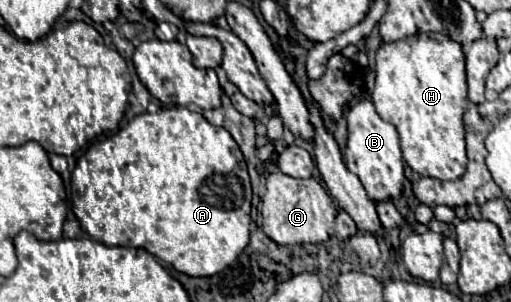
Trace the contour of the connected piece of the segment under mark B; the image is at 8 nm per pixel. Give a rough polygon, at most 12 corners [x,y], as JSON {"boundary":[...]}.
{"boundary":[[367,98],[345,118],[347,168],[373,202],[405,182],[397,130]]}

